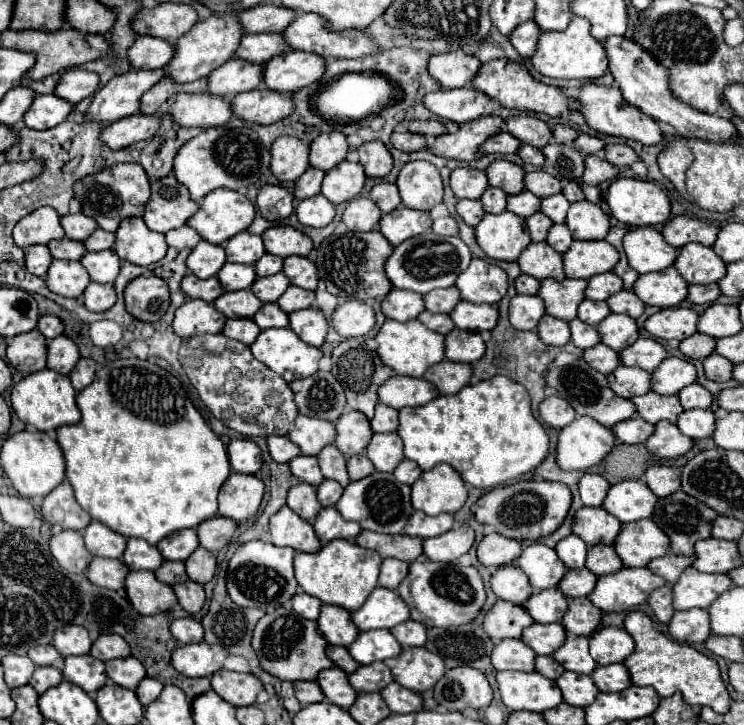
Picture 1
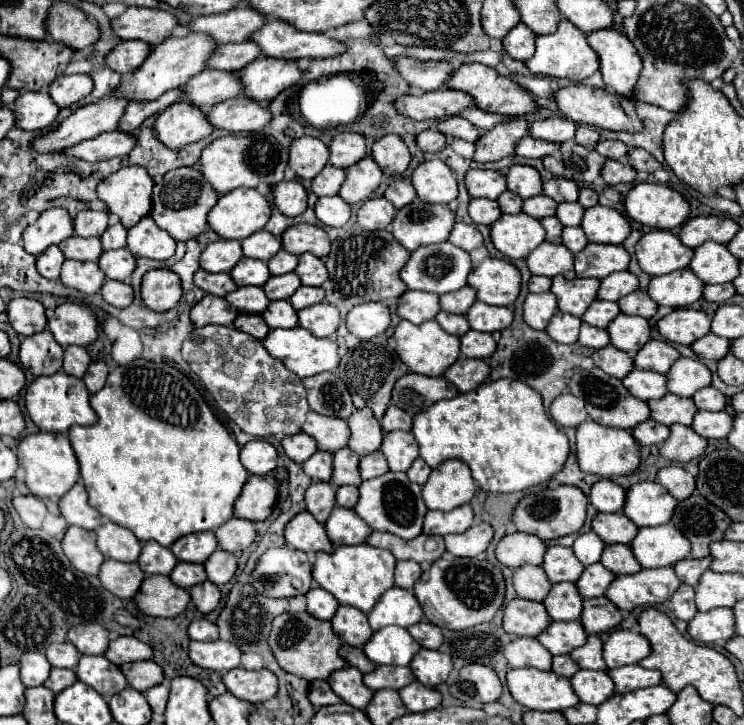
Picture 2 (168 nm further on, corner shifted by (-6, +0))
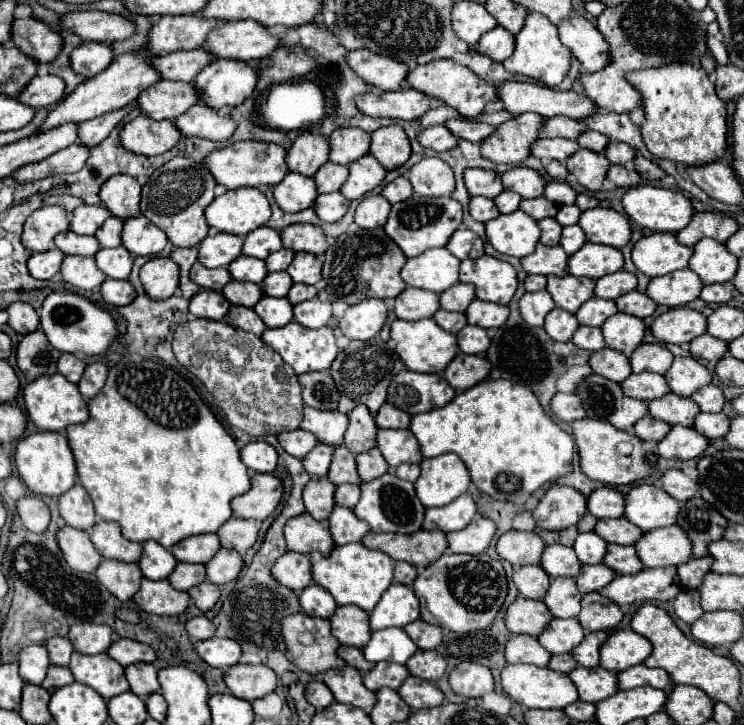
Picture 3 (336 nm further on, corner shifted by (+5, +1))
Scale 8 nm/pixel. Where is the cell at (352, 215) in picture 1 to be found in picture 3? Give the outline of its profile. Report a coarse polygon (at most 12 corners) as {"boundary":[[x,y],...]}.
{"boundary":[[382,195],[362,199],[354,221],[362,229],[384,227],[390,213]]}

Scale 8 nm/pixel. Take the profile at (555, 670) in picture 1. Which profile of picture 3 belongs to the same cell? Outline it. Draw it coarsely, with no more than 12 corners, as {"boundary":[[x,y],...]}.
{"boundary":[[570,653],[554,655],[550,667],[570,673],[576,661]]}

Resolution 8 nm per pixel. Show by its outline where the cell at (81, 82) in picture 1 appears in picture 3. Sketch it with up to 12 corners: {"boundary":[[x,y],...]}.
{"boundary":[[36,75],[18,101],[32,109],[58,103],[64,81]]}

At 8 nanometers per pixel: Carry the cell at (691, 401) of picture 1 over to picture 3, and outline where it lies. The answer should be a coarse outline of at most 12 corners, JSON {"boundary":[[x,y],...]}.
{"boundary":[[716,385],[698,389],[692,399],[700,411],[720,413],[724,393]]}

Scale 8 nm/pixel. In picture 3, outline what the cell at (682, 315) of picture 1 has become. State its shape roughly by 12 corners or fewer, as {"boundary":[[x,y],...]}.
{"boundary":[[676,307],[650,329],[658,341],[680,345],[706,333],[706,317]]}

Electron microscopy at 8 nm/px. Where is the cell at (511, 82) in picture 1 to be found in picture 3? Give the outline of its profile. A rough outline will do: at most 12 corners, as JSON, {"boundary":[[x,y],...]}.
{"boundary":[[454,59],[416,65],[406,85],[476,117],[498,99]]}

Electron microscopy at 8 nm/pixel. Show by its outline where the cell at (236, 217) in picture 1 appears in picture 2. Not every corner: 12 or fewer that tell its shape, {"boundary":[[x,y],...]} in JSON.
{"boundary":[[251,188],[217,200],[207,224],[223,240],[261,230],[271,206]]}

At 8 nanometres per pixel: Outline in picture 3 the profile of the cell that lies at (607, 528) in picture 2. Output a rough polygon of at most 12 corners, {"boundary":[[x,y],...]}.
{"boundary":[[626,517],[600,519],[594,531],[608,543],[634,545],[644,531]]}

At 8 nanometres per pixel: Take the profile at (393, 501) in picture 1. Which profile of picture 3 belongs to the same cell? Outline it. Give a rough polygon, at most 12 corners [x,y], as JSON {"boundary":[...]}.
{"boundary":[[386,473],[360,483],[356,515],[380,533],[414,533],[424,505]]}

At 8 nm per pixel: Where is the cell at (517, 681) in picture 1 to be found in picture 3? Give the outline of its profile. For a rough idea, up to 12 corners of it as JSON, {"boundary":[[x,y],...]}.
{"boundary":[[506,665],[502,687],[526,709],[564,709],[578,699],[566,673]]}

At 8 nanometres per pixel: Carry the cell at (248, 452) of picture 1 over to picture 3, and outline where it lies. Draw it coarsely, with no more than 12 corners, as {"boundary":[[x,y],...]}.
{"boundary":[[264,441],[240,451],[244,465],[258,473],[272,473],[276,449]]}

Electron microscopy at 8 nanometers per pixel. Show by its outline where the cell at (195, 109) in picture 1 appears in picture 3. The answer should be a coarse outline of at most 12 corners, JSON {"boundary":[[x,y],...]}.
{"boundary":[[138,115],[120,131],[136,155],[160,155],[180,141],[172,121]]}

